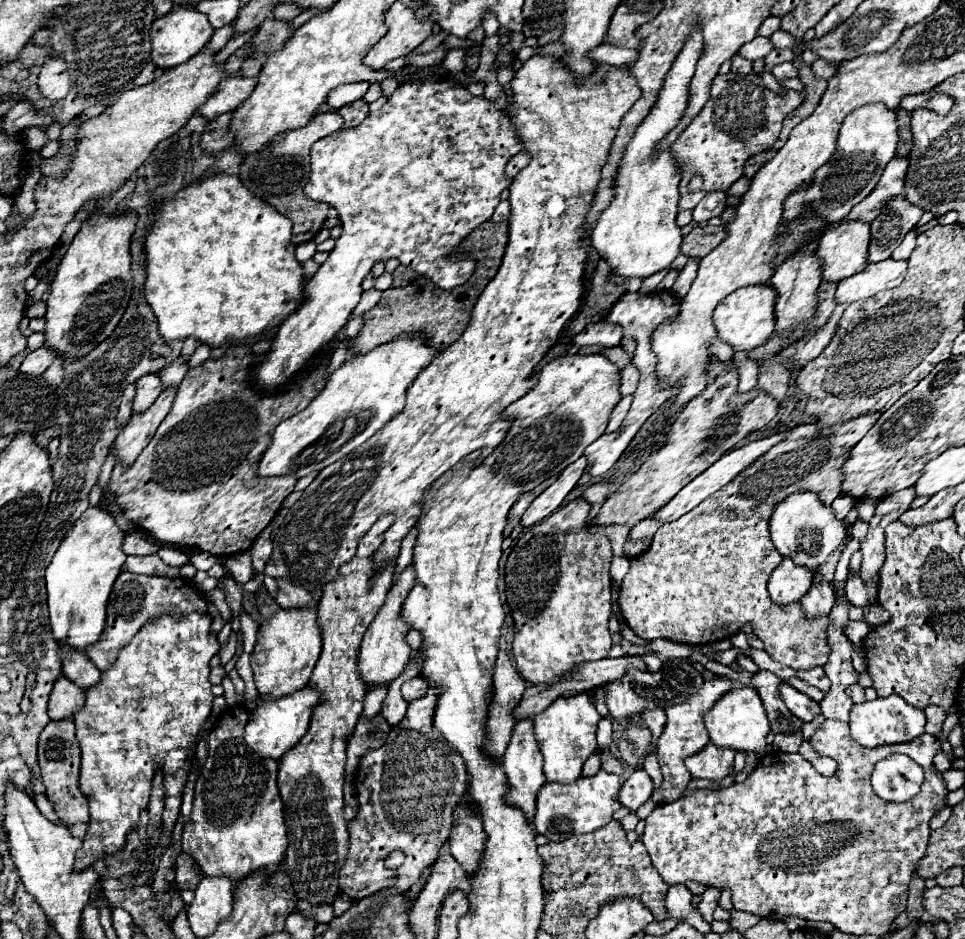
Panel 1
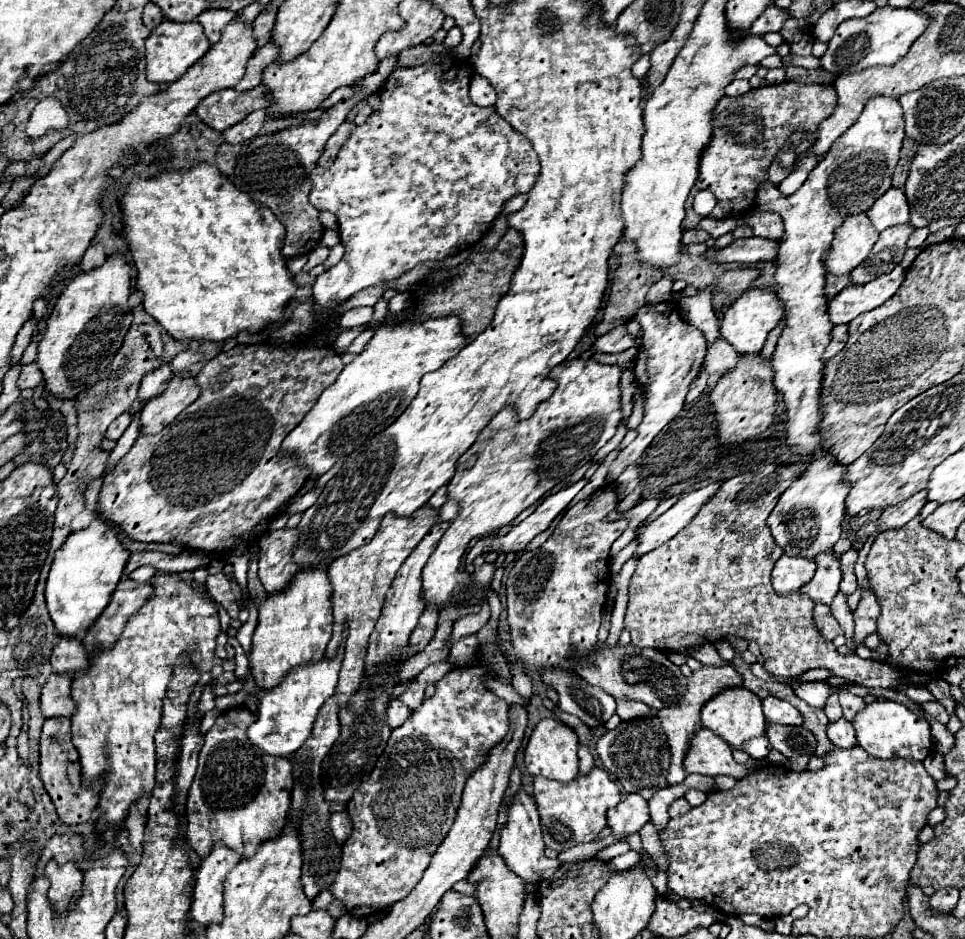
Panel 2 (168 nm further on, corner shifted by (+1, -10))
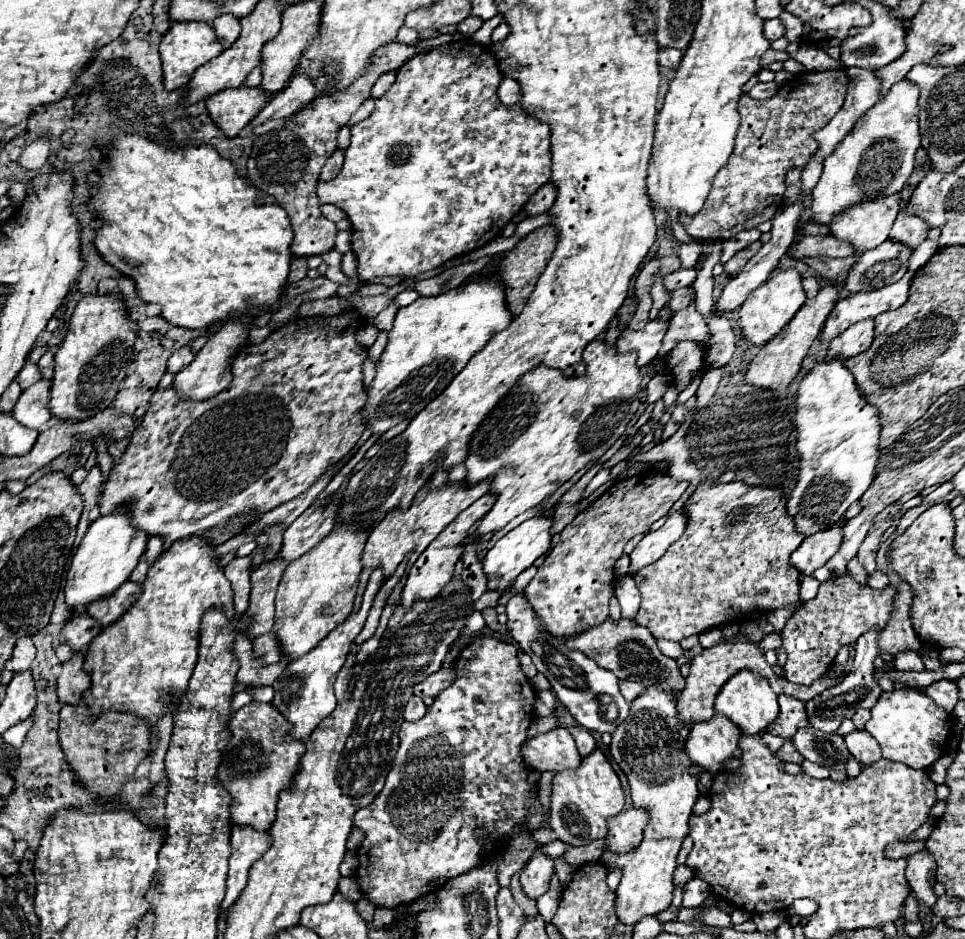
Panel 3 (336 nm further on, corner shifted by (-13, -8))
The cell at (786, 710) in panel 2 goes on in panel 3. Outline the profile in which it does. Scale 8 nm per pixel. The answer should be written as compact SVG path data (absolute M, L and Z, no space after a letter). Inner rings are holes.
M780 694L778 704L780 704L780 714L774 720L774 724L770 724L770 728L766 728L766 732L770 732L772 736L790 738L790 736L794 736L794 732L798 728L808 726L806 708L804 708L804 704L800 700Z

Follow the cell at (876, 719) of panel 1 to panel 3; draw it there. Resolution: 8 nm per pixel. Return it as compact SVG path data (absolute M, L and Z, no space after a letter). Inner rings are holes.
M896 688L882 692L878 704L872 708L872 718L866 722L870 732L882 750L884 760L902 762L916 770L928 770L942 754L948 738L948 712L938 708L924 692L916 688Z

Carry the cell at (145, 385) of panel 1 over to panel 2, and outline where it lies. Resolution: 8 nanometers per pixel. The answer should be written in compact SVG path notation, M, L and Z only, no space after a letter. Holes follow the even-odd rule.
M160 366L156 370L152 370L150 374L146 374L142 378L142 384L140 384L140 390L138 390L138 398L142 404L150 402L152 398L156 398L156 394L162 394L168 386L168 382L172 380L172 372L170 372L170 366Z

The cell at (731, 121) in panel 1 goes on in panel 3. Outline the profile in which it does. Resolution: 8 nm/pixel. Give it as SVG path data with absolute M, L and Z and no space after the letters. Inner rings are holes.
M838 66L826 72L800 72L790 82L782 84L778 94L768 100L754 100L742 94L738 100L740 128L736 132L734 152L726 166L720 168L718 176L714 176L710 196L698 216L686 220L686 232L698 240L724 242L742 230L772 220L782 206L786 174L792 168L804 170L814 152L818 152L818 142L812 134L824 128L842 108L848 80L844 66Z

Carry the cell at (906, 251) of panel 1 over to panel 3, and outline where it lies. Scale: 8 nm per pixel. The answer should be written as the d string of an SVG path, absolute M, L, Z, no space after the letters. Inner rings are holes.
M926 240L926 242L922 242L918 248L914 248L914 250L912 250L912 256L910 256L910 270L912 270L912 272L920 270L920 268L930 260L930 256L932 256L936 250L938 250L938 242L932 242L932 240Z

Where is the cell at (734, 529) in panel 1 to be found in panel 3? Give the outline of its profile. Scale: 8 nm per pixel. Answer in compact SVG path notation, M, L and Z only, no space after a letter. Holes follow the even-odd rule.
M730 460L717 464L684 504L684 534L660 560L642 568L638 576L634 576L642 594L642 606L636 614L636 622L646 626L656 638L680 642L692 634L702 634L732 620L744 622L748 620L752 608L766 608L772 612L784 606L800 606L800 576L794 568L790 568L790 554L802 544L804 536L798 534L794 520L790 520L786 512L786 498L778 488L748 486L744 482L718 484L718 478L730 464Z

